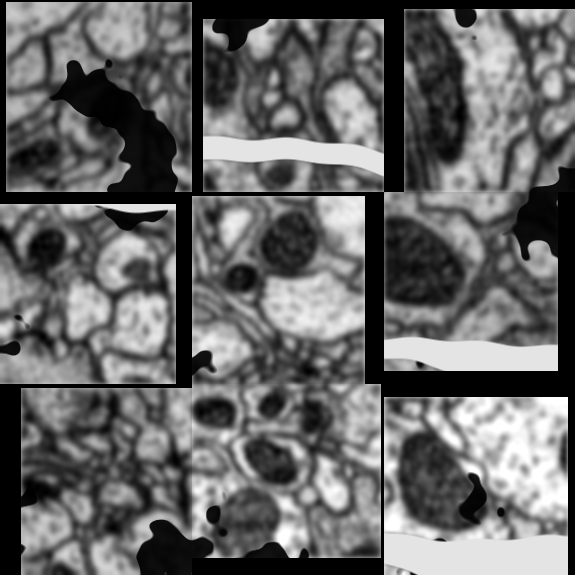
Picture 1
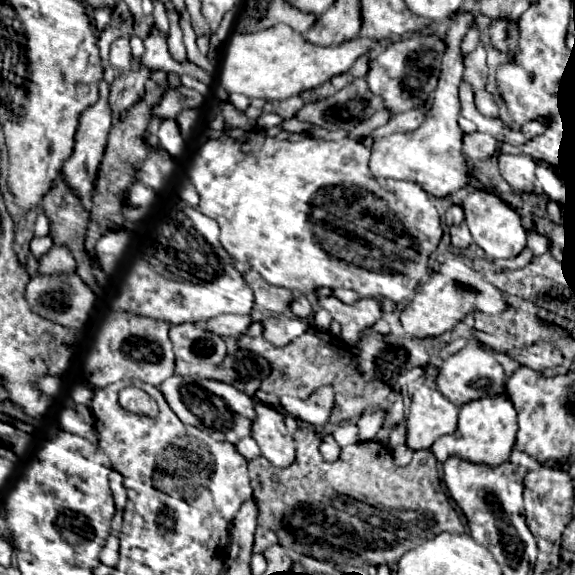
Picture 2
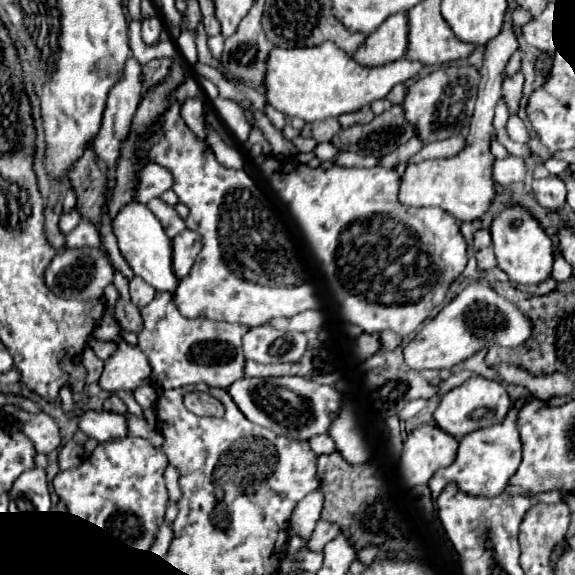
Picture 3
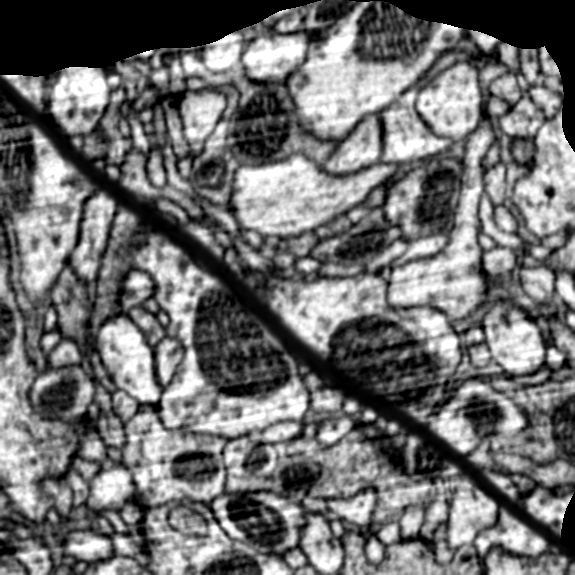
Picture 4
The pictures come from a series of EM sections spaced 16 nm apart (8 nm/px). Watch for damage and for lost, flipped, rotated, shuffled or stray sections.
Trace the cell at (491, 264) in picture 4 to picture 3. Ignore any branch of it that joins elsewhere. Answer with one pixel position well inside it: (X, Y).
(508, 171)

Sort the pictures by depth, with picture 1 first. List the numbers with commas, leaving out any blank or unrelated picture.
1, 2, 4, 3

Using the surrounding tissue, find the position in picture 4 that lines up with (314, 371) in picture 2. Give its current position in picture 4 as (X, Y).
(359, 469)

